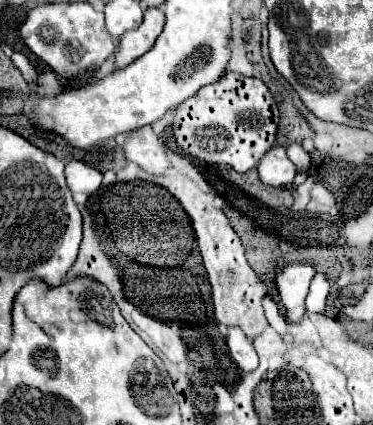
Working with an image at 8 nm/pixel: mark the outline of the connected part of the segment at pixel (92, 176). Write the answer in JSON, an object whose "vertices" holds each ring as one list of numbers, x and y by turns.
{"vertices":[[73,161,71,165,67,165,65,177,71,193,93,195,101,187,101,173,83,161]]}

